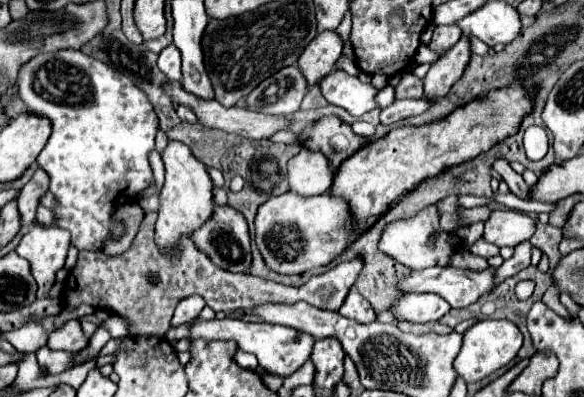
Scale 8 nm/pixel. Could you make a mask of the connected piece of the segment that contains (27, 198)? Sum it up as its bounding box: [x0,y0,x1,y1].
[17,169,47,225]

